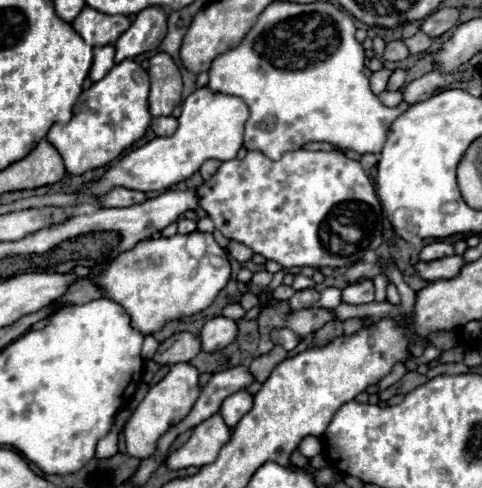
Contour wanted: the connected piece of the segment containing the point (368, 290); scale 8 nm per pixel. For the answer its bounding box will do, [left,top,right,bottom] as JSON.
[343,280,375,304]

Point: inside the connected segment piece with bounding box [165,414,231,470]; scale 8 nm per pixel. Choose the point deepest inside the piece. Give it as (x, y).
(203, 447)

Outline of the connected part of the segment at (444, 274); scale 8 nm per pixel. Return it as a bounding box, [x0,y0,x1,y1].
[415,256,463,282]

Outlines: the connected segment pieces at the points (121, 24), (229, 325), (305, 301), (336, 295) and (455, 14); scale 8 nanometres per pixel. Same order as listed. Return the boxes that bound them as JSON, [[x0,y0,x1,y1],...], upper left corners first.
[[71,6,131,48],[199,316,237,352],[289,288,319,312],[319,288,341,308],[421,8,459,38]]

